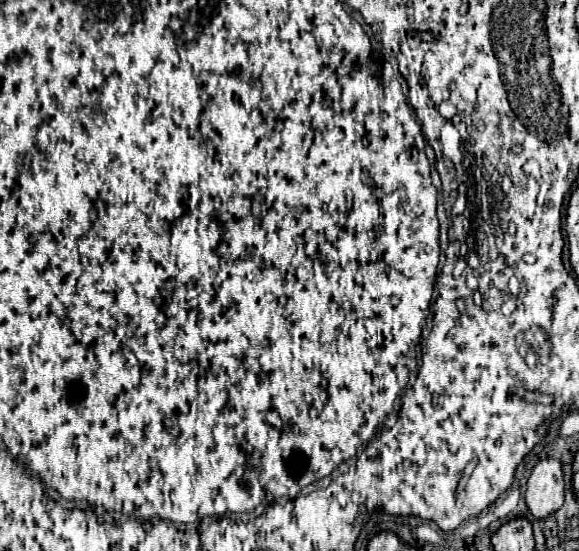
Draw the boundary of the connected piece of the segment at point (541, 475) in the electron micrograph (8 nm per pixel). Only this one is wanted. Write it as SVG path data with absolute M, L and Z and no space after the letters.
M545 458L533 468L527 480L525 502L537 520L547 518L563 506L563 470L559 460Z

